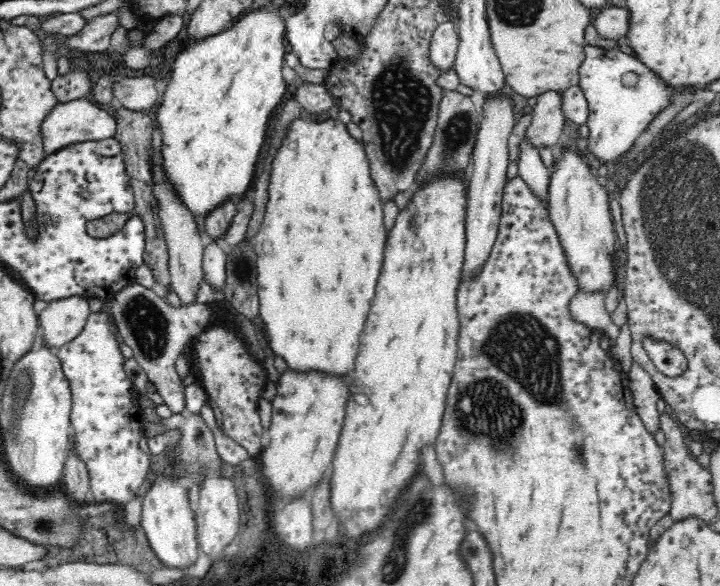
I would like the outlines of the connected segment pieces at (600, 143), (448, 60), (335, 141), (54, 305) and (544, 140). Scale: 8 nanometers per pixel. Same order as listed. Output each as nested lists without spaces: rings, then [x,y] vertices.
[[[586,46],[586,58],[578,75],[578,86],[584,91],[590,109],[586,122],[590,129],[588,150],[604,164],[630,150],[636,138],[656,120],[656,116],[672,104],[676,93],[674,85],[660,77],[652,67],[616,48]]]
[[[443,18],[440,26],[436,26],[430,42],[430,57],[440,67],[440,72],[453,66],[459,45],[459,34],[456,24]]]
[[[298,117],[285,130],[284,138],[281,138],[281,145],[274,153],[274,160],[270,161],[267,191],[268,200],[264,218],[260,230],[253,237],[253,241],[257,253],[258,316],[264,322],[265,337],[269,340],[270,349],[272,349],[274,356],[283,358],[287,366],[292,367],[292,369],[298,369],[298,371],[320,369],[320,371],[328,371],[328,373],[346,375],[355,367],[355,360],[359,354],[360,336],[364,330],[362,326],[366,322],[370,302],[374,298],[374,288],[376,288],[376,280],[380,274],[380,262],[382,262],[382,254],[384,254],[384,242],[386,242],[386,234],[388,234],[388,230],[382,222],[384,200],[380,198],[378,189],[374,184],[368,153],[364,149],[364,144],[353,138],[346,125],[339,119],[329,117],[325,120],[304,120],[304,118]]]
[[[71,296],[48,303],[38,315],[43,342],[59,350],[82,332],[90,316],[90,304],[86,297]]]
[[[555,90],[544,91],[544,94],[537,96],[533,108],[531,124],[526,130],[528,141],[536,147],[552,146],[560,142],[567,119],[562,108],[561,93]]]

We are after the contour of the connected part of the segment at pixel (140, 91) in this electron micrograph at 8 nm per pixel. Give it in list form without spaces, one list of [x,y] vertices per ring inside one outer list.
[[[152,76],[126,77],[114,86],[114,104],[130,110],[150,110],[160,104],[158,80]]]

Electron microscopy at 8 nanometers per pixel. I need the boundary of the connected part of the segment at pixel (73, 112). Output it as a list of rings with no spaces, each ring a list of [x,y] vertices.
[[[80,99],[59,103],[56,104],[54,110],[48,114],[48,118],[42,124],[44,150],[49,155],[54,151],[70,146],[70,144],[90,142],[90,140],[108,140],[108,138],[115,138],[116,131],[116,119],[94,101],[90,102],[88,99]]]

